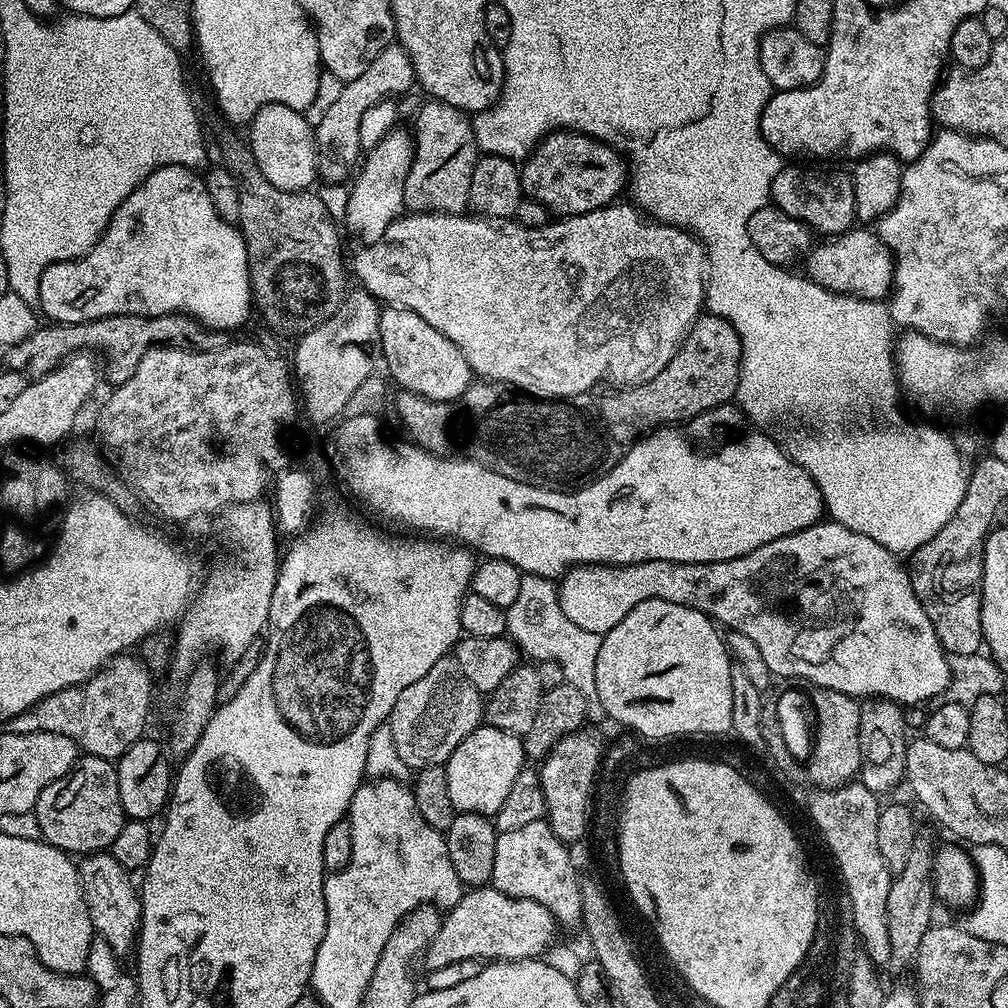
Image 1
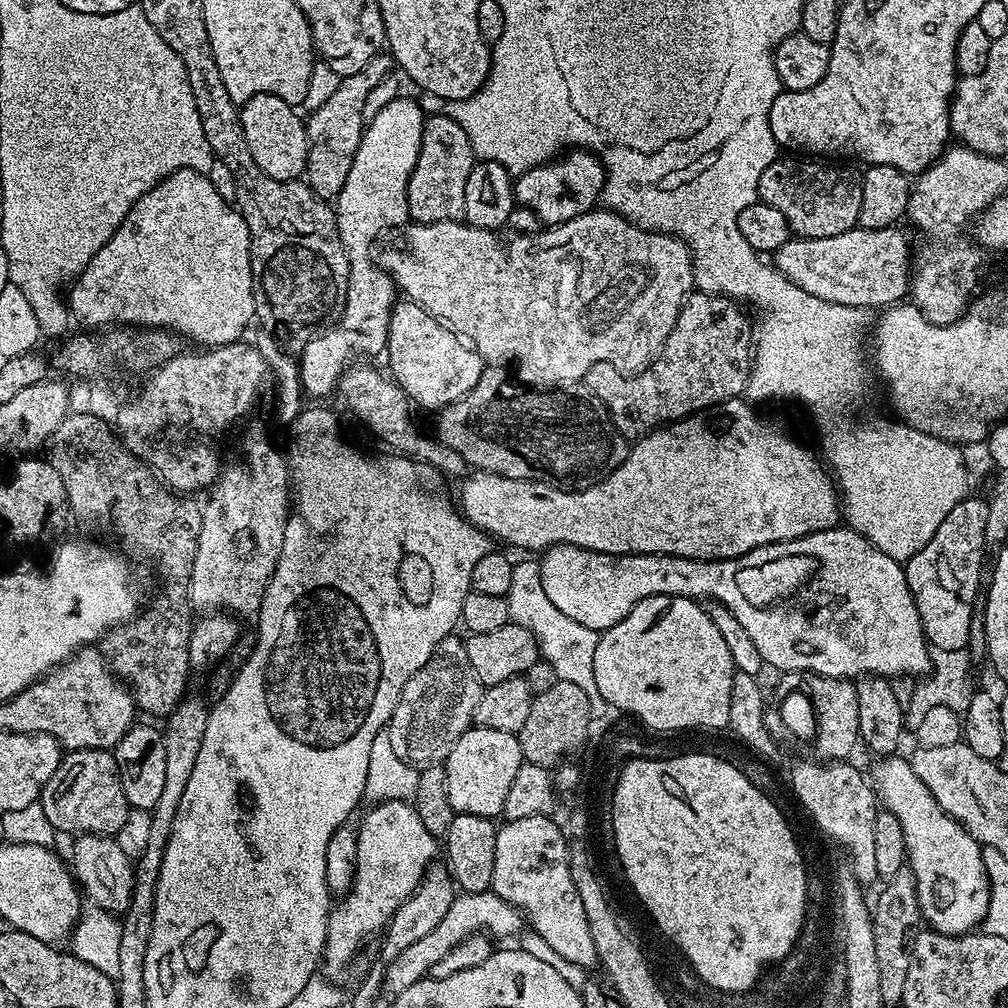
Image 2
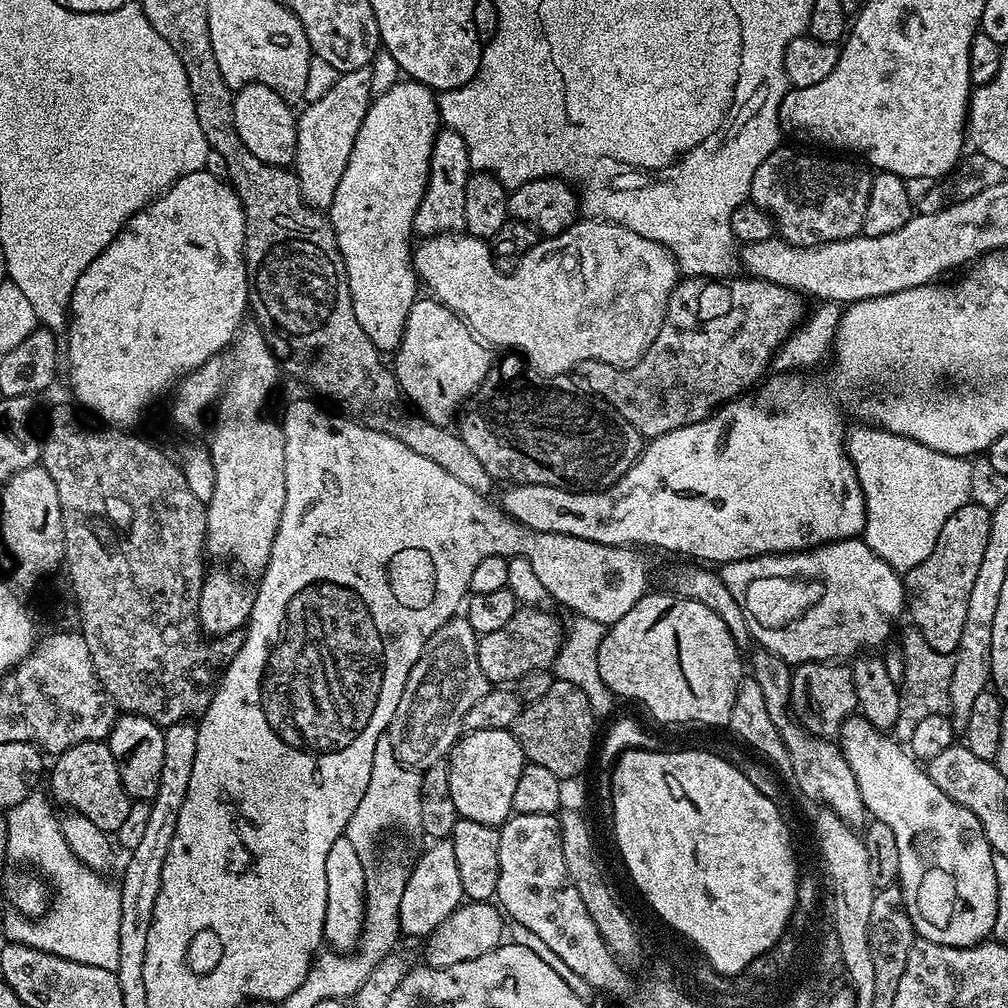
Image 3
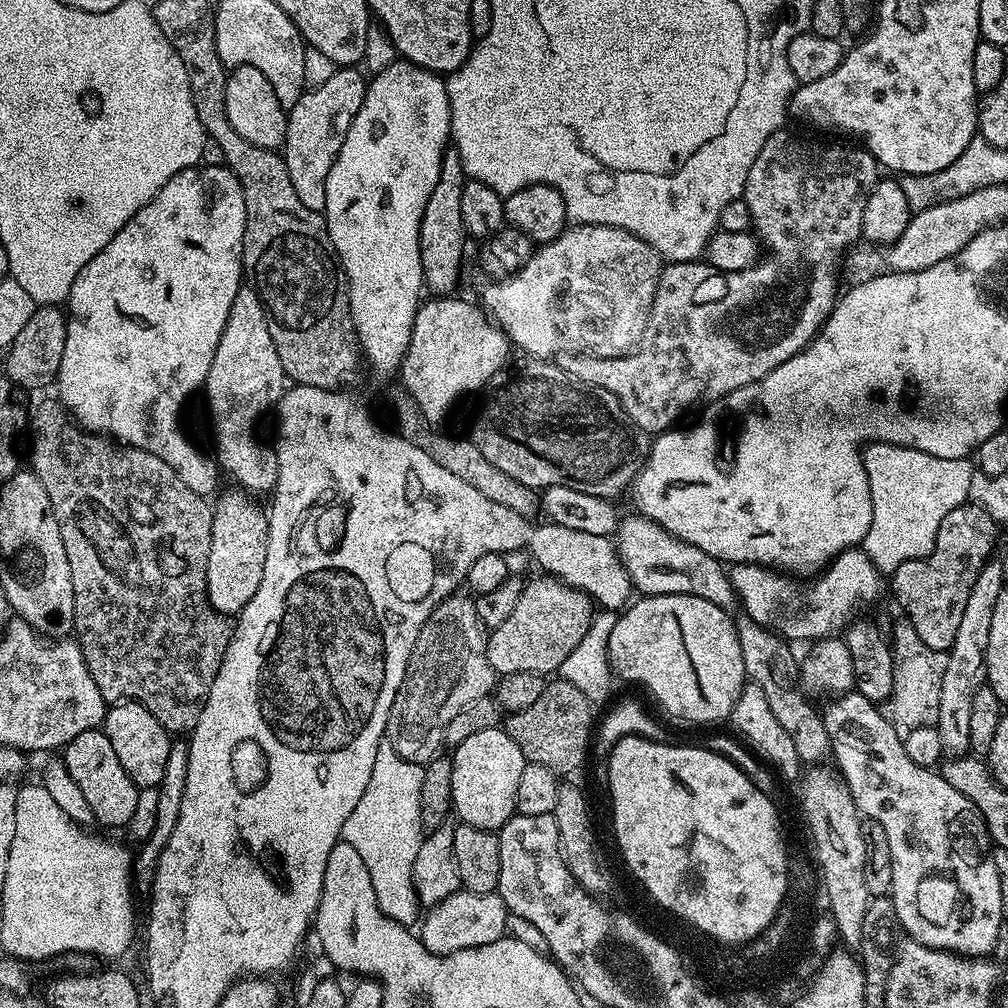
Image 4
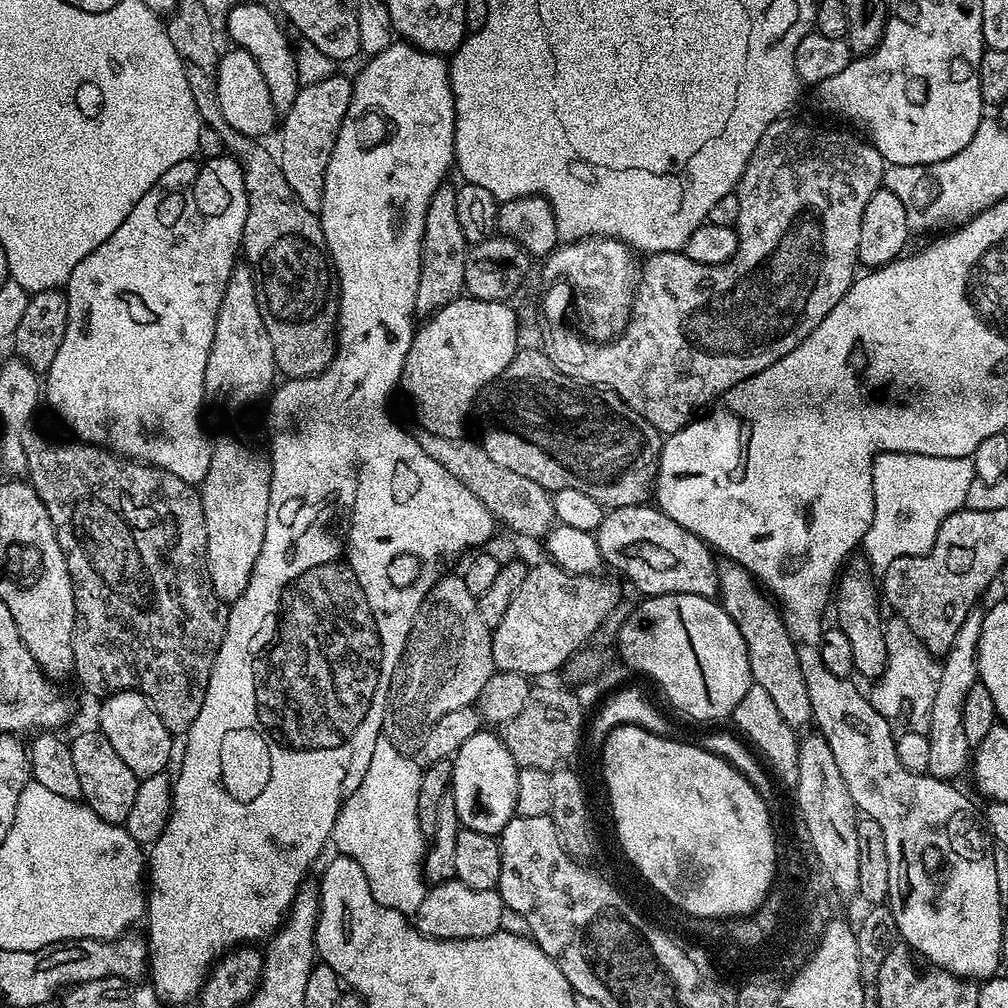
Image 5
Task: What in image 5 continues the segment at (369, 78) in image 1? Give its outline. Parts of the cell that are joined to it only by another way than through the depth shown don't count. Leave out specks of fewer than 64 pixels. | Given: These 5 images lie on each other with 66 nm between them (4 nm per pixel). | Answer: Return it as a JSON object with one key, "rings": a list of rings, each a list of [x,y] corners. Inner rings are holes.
{"rings":[[[335,74],[313,85],[301,87],[298,98],[290,106],[290,110],[283,113],[282,128],[284,133],[280,136],[280,152],[278,159],[282,166],[282,174],[286,174],[286,182],[290,182],[290,190],[306,206],[306,210],[319,213],[322,206],[322,194],[324,193],[324,179],[326,178],[326,166],[330,162],[330,154],[334,150],[334,142],[338,138],[338,130],[344,121],[346,110],[352,101],[352,80],[349,77]]]}

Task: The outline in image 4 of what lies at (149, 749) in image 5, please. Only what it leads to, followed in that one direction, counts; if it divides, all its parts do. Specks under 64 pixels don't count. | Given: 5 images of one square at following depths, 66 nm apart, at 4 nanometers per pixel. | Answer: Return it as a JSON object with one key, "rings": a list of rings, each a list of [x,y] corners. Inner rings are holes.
{"rings":[[[116,702],[104,713],[102,731],[106,738],[110,738],[110,746],[114,746],[114,754],[118,754],[118,762],[130,774],[130,778],[136,783],[137,788],[159,789],[162,782],[162,770],[166,766],[166,754],[170,754],[170,746],[173,741],[170,733],[165,730],[146,710],[146,706],[135,702]]]}

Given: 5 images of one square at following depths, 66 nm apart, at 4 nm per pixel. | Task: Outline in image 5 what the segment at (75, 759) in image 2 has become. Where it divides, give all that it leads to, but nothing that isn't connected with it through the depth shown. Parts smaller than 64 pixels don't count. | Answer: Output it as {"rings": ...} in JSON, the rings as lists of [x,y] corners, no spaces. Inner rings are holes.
{"rings":[[[99,730],[80,732],[76,737],[71,737],[70,747],[74,758],[74,771],[78,774],[78,783],[82,786],[82,800],[89,808],[111,824],[124,824],[130,810],[133,809],[137,797],[140,780],[122,762],[122,757],[114,751],[114,745],[106,734]]]}

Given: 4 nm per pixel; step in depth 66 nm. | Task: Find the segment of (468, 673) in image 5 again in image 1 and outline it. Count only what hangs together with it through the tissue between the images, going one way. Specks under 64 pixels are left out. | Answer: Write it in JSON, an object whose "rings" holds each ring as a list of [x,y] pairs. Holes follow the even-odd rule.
{"rings":[[[445,658],[437,662],[429,672],[422,674],[418,682],[406,686],[402,694],[398,694],[398,702],[394,702],[394,710],[386,723],[394,734],[394,746],[398,746],[398,754],[402,762],[406,762],[409,769],[419,770],[428,768],[431,764],[441,766],[447,764],[450,754],[461,742],[475,730],[481,727],[486,716],[485,697],[470,682],[460,675],[451,659]]]}

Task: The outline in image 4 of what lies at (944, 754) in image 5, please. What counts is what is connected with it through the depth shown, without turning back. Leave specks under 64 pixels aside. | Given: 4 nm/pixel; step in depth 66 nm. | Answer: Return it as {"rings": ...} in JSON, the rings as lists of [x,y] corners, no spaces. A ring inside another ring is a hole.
{"rings":[[[989,559],[982,566],[978,578],[974,578],[974,586],[970,590],[970,598],[966,598],[966,607],[954,634],[954,642],[948,648],[946,671],[942,673],[942,694],[938,694],[938,718],[935,728],[938,738],[942,738],[942,746],[949,757],[962,756],[969,751],[970,742],[970,706],[974,703],[974,694],[985,687],[986,674],[986,642],[990,642],[990,622],[994,619],[994,605],[1006,591],[1006,582],[1002,578],[1002,566],[999,559]]]}

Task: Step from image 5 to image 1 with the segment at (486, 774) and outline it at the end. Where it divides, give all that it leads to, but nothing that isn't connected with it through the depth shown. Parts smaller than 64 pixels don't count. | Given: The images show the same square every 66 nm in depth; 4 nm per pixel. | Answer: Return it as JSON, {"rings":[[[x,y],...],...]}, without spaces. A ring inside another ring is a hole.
{"rings":[[[491,726],[475,728],[450,754],[446,770],[446,783],[450,789],[450,802],[454,802],[457,813],[473,812],[489,818],[495,817],[498,806],[502,806],[514,778],[526,767],[524,741],[506,730]]]}

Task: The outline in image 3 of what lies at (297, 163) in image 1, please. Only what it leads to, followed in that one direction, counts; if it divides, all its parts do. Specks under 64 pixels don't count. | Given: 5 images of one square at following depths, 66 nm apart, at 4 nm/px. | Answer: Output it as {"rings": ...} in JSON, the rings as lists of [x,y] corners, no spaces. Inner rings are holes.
{"rings":[[[257,83],[237,87],[232,97],[232,105],[234,106],[234,126],[238,130],[238,138],[242,138],[246,150],[250,150],[250,154],[254,154],[254,158],[258,158],[258,162],[266,162],[273,164],[276,168],[283,168],[295,161],[297,113],[294,111],[293,105],[286,103],[274,90],[270,90],[270,86],[262,86]]]}

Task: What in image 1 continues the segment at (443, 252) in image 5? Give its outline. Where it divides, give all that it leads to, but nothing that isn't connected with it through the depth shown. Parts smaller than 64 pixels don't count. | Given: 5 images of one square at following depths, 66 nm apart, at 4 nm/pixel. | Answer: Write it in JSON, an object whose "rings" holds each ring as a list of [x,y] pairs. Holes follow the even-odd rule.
{"rings":[[[429,99],[420,108],[414,127],[410,174],[406,174],[405,205],[412,212],[460,214],[469,207],[470,178],[478,159],[472,121],[460,109]]]}

